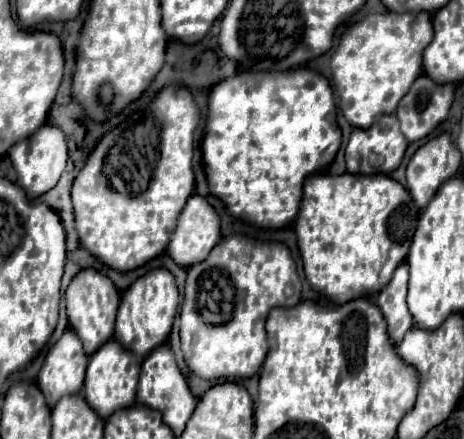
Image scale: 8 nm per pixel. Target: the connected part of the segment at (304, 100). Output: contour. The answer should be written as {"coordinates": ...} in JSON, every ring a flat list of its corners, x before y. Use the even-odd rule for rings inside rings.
{"coordinates":[[293,68,289,72,241,72,231,78,221,80,217,86,213,86,213,90,209,94,207,126,205,126,205,138,203,138,203,164,207,170,205,176,207,176,207,184,209,184,209,194,217,196,225,204,225,208,231,216,241,218,249,224,255,224,257,228,281,230,281,228,293,224,293,220,297,218,297,212,299,212,305,178,311,174,325,172,329,168,329,164,333,162,339,146,341,146,341,132,337,126,337,110,335,110,333,92,331,92,329,82,317,72,311,72,307,68]]}

